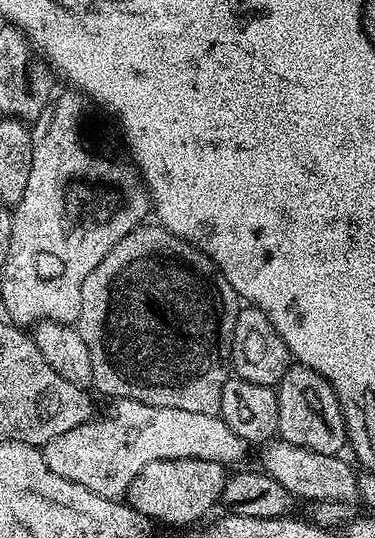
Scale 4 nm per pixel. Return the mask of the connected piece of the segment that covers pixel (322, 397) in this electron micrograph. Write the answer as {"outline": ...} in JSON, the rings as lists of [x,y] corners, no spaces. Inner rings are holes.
{"outline":[[[300,364],[290,365],[288,372],[283,376],[283,380],[275,388],[277,391],[277,403],[279,404],[279,424],[277,432],[280,441],[290,442],[299,448],[309,449],[311,452],[320,454],[340,455],[346,445],[345,422],[341,419],[341,406],[337,403],[337,395],[333,392],[333,387],[319,372]]]}

